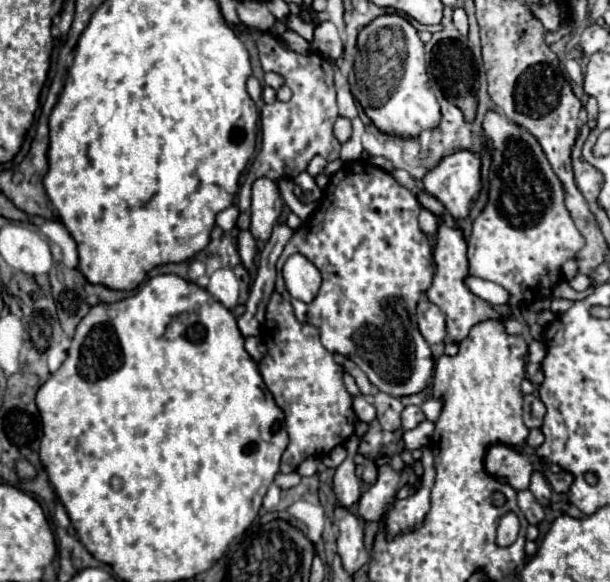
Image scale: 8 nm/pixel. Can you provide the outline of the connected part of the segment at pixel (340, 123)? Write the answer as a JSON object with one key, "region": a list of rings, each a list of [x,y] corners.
{"region":[[[339,116],[335,122],[335,136],[339,138],[339,142],[347,142],[351,136],[351,120]]]}

